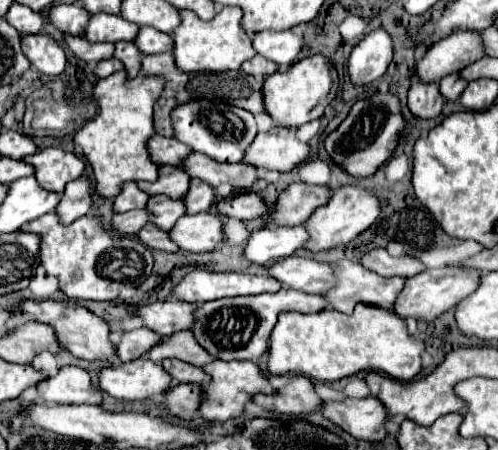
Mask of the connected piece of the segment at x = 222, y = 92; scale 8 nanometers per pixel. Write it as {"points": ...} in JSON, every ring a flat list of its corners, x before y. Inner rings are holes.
{"points":[[160,53,160,55,144,55,142,59,142,71,150,73,150,75,162,75,166,79,166,89,164,89,164,99,160,99,154,107,154,127,158,135,164,137,174,137,174,127,172,127,172,109,178,105,184,105,188,101,194,99,218,99,218,101,226,101,234,107,246,109,254,115,266,113,264,107,264,95,262,95,262,83,264,79,256,79,252,75,246,75,244,71,230,71,230,73,212,73,212,71,192,71,192,73,184,73,178,69,178,65,174,63,174,55,172,53]]}

